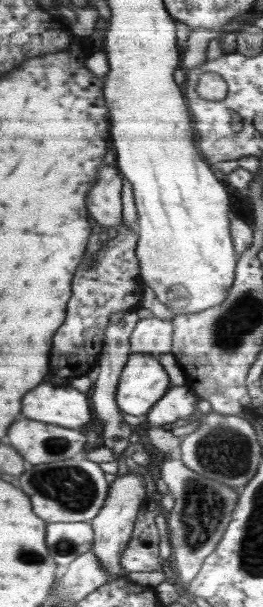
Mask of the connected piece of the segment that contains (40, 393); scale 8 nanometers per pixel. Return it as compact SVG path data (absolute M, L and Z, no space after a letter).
M42 383L26 393L22 399L22 413L36 421L79 430L92 419L93 409L88 398L86 392L80 393L74 387Z

